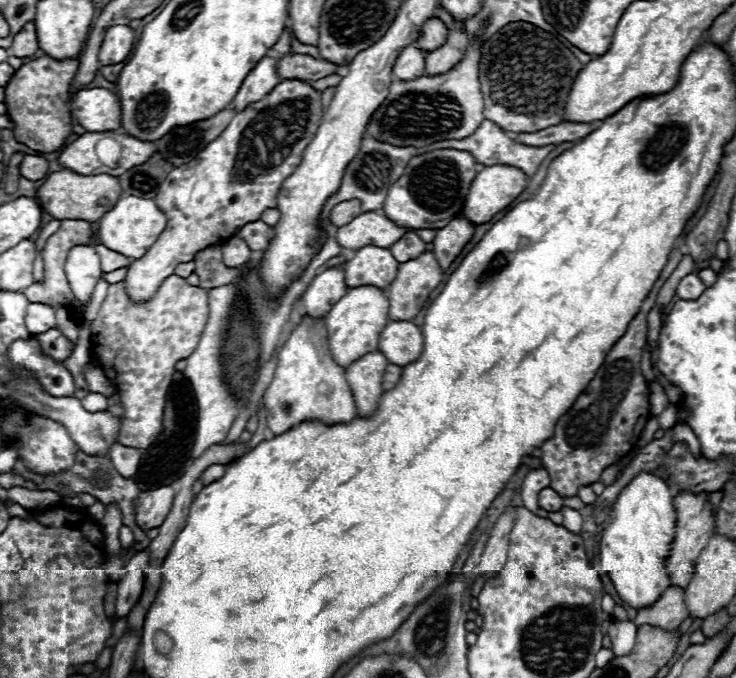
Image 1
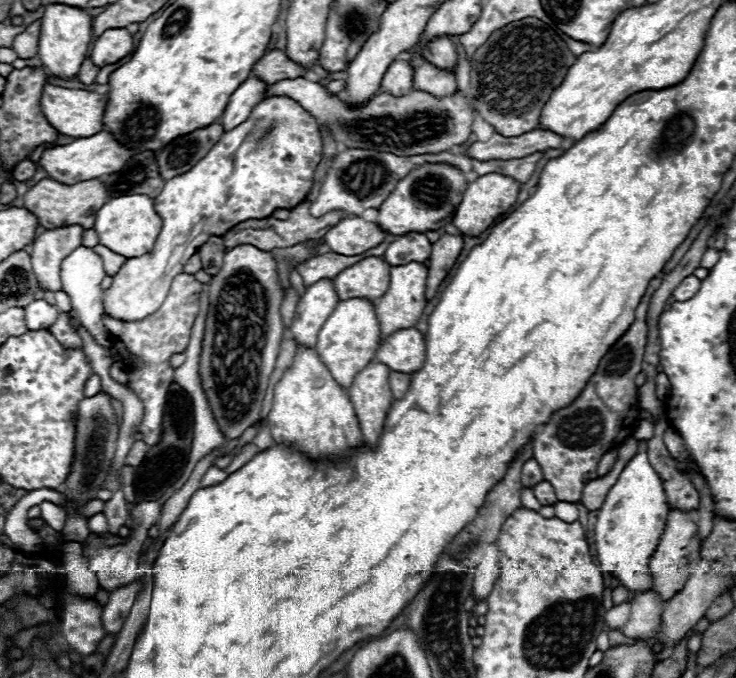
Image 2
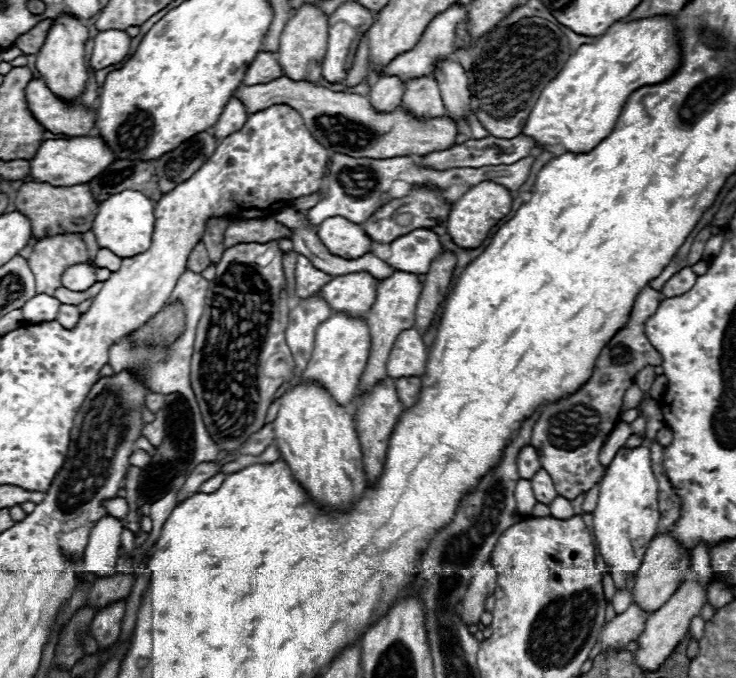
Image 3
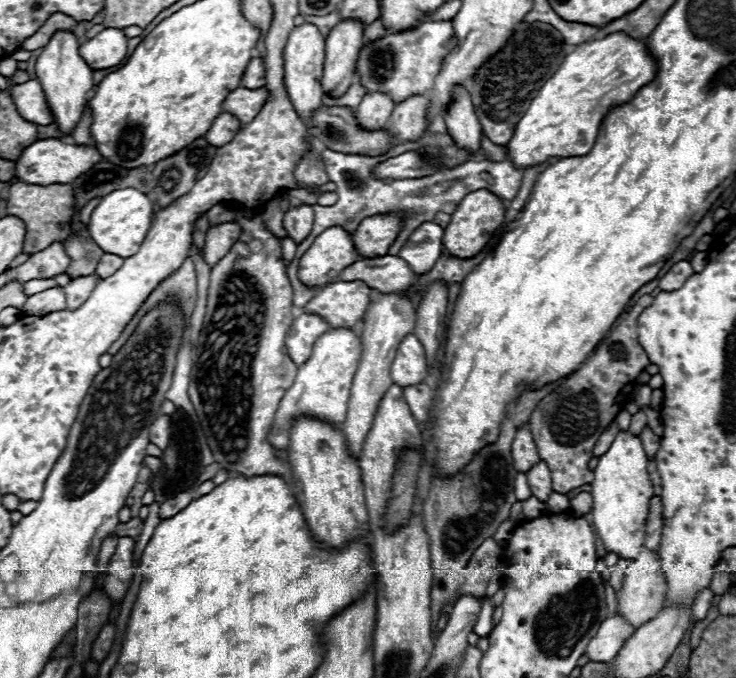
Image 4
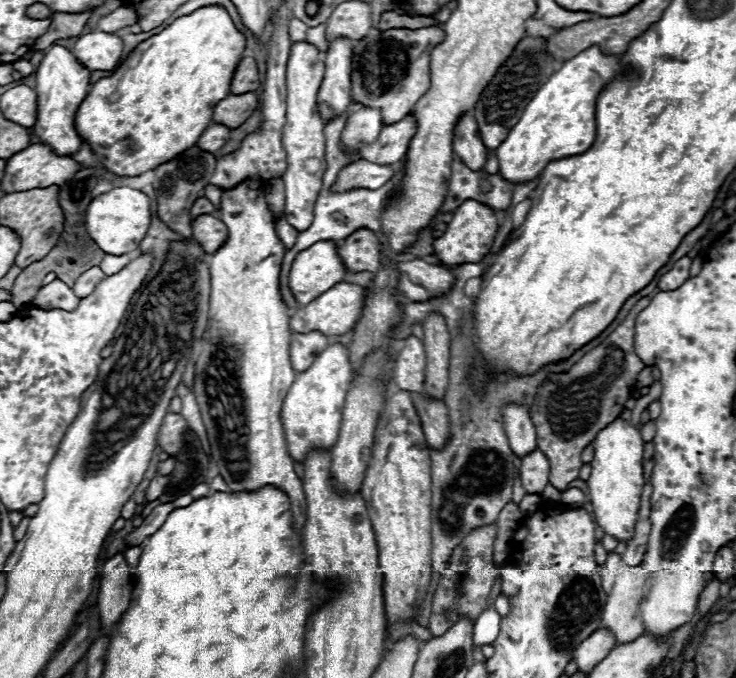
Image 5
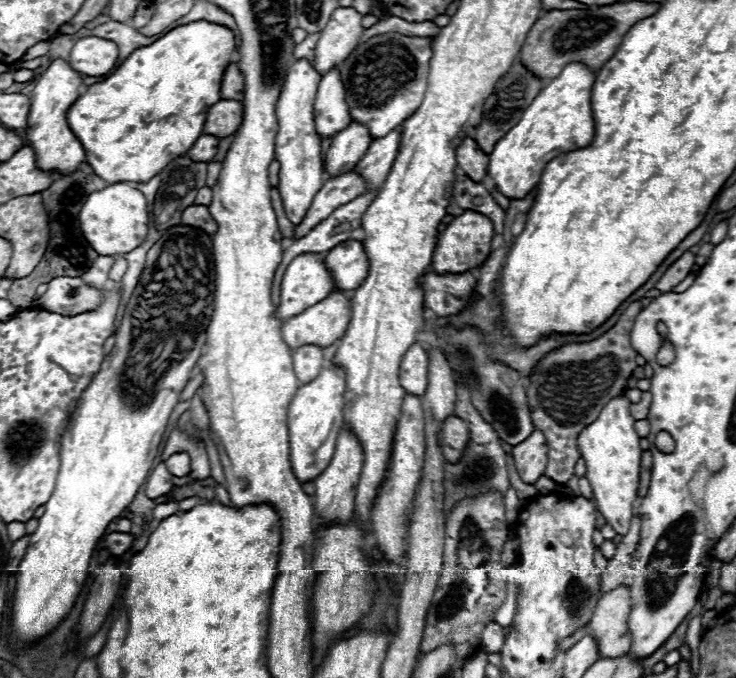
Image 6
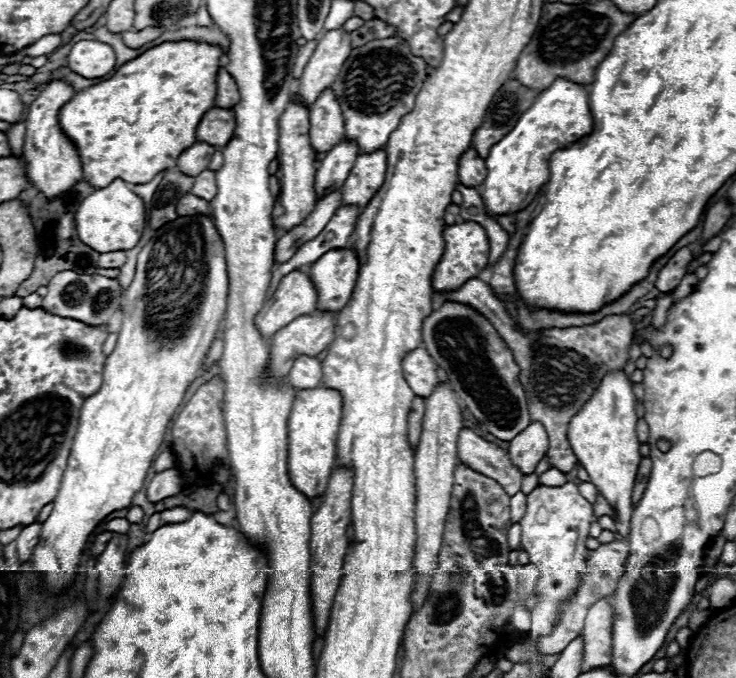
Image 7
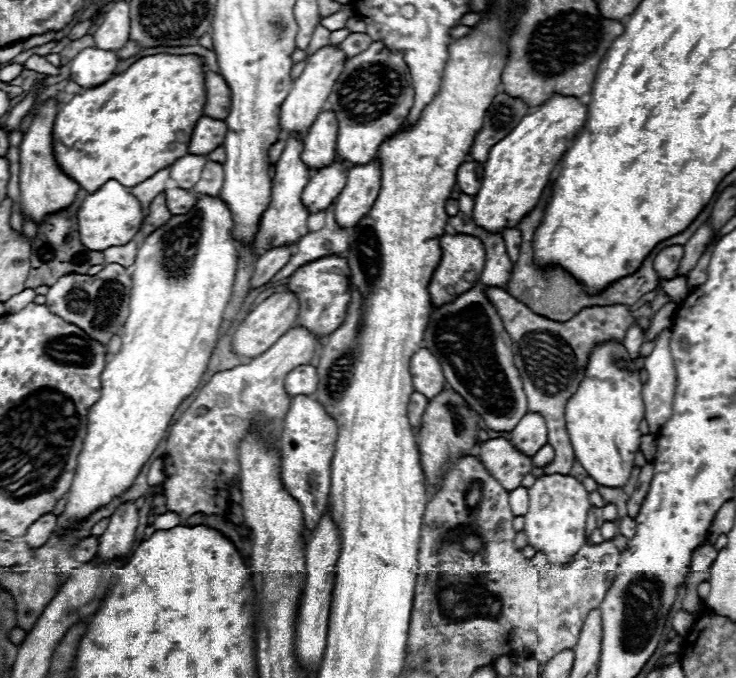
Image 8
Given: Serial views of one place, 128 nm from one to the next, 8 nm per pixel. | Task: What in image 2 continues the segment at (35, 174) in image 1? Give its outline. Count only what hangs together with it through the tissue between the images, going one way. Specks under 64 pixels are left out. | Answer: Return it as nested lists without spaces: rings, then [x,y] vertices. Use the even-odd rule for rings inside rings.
[[[22,160],[22,162],[18,162],[18,164],[14,166],[12,178],[14,178],[14,180],[30,180],[30,178],[34,176],[36,168],[38,168],[38,166],[36,166],[32,160]]]

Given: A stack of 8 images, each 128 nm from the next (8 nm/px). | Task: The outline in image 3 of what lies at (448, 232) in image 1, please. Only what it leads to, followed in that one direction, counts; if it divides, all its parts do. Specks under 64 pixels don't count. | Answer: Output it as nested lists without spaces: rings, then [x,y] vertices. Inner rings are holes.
[[[450,252],[440,254],[432,262],[432,266],[426,274],[422,294],[420,294],[420,300],[418,300],[418,308],[416,308],[416,330],[420,334],[426,334],[426,330],[432,326],[434,316],[436,316],[442,300],[446,298],[448,290],[450,290],[454,264],[456,264],[454,254],[450,254]]]

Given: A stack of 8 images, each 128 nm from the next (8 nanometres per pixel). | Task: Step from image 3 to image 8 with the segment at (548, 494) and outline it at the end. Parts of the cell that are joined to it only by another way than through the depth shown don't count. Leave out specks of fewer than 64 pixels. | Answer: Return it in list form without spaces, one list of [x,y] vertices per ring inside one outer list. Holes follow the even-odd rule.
[[[526,412],[522,416],[522,422],[518,422],[518,426],[512,430],[510,442],[514,442],[514,446],[520,452],[534,456],[548,442],[546,440],[546,420],[540,414]]]

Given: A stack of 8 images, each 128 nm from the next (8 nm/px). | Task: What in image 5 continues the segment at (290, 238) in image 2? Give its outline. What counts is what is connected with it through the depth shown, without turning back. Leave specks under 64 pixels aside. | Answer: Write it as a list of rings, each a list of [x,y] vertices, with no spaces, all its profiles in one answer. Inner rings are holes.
[[[210,214],[198,216],[190,226],[192,226],[192,236],[204,246],[208,254],[214,254],[228,236],[228,228],[224,226],[224,222]]]

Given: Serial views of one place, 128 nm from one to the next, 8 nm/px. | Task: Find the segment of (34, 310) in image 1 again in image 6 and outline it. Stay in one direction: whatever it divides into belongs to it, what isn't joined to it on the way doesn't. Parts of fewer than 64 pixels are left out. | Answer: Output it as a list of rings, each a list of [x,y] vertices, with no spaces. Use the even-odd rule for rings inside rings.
[[[58,276],[48,282],[48,290],[38,298],[42,310],[50,310],[62,316],[82,314],[86,310],[98,310],[104,302],[104,292],[88,286],[80,276]]]

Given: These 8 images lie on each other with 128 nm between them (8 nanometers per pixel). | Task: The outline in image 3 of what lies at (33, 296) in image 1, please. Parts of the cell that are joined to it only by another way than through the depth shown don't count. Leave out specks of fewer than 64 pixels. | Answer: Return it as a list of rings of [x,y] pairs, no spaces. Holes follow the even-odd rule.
[[[58,234],[36,242],[28,258],[28,266],[36,278],[36,290],[52,296],[60,286],[62,272],[86,260],[86,252],[82,234]]]

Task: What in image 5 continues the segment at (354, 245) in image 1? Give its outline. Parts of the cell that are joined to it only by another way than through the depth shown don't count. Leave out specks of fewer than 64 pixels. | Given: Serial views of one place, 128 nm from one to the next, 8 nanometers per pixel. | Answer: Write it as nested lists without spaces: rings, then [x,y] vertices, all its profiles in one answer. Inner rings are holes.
[[[322,240],[298,252],[290,268],[288,288],[298,306],[306,306],[306,302],[318,298],[322,290],[342,282],[344,276],[346,268],[336,252],[336,244],[332,240]]]

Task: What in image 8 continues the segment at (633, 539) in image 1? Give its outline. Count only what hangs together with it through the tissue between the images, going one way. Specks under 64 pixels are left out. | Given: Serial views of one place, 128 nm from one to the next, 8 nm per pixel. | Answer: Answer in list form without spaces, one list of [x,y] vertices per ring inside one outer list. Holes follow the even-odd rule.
[[[608,340],[596,344],[588,356],[588,366],[578,390],[566,404],[566,430],[582,468],[600,486],[624,486],[632,468],[634,456],[640,446],[640,422],[644,420],[640,370],[624,344]],[[630,516],[622,518],[622,520],[618,522],[618,528],[620,528],[620,534],[622,534],[622,536],[626,536],[628,540],[636,536],[636,522],[634,522]]]

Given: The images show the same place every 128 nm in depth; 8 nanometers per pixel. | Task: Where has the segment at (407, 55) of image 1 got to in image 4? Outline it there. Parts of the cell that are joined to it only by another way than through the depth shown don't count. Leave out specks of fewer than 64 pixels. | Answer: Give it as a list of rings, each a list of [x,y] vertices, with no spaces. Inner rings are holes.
[[[366,94],[360,106],[356,108],[358,122],[366,126],[366,130],[382,130],[394,110],[394,102],[386,94]]]

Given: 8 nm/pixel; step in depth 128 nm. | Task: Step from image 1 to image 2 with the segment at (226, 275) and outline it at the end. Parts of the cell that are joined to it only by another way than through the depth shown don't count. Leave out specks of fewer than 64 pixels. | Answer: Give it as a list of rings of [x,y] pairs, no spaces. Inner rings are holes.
[[[210,236],[200,248],[200,260],[202,260],[202,270],[208,272],[210,276],[218,274],[222,268],[222,258],[224,258],[224,244],[222,244],[222,236]]]

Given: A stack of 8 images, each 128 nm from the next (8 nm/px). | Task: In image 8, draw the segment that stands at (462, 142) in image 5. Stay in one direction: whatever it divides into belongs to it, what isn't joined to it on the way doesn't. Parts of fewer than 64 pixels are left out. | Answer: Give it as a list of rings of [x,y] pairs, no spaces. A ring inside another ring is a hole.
[[[468,160],[458,168],[458,176],[456,176],[456,184],[460,188],[460,192],[474,196],[478,192],[478,186],[482,184],[482,164]]]

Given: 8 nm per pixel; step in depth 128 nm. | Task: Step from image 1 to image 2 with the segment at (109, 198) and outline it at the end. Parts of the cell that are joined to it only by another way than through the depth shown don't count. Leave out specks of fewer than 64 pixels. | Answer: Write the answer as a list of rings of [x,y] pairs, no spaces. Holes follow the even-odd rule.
[[[44,178],[24,194],[26,210],[30,210],[38,218],[38,224],[44,226],[46,230],[66,228],[66,226],[74,226],[74,224],[88,230],[88,228],[94,226],[94,214],[102,208],[102,204],[106,200],[108,200],[106,188],[104,188],[102,180],[98,180],[98,178],[84,180],[84,182],[78,182],[78,184],[72,184],[72,186],[60,184],[52,178]]]

